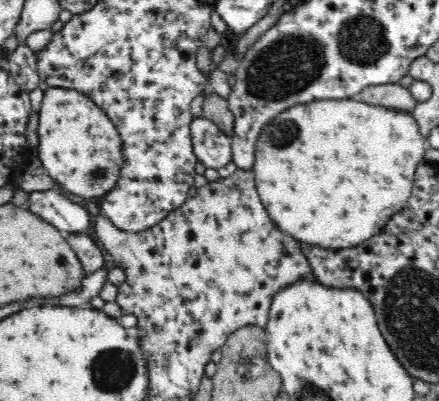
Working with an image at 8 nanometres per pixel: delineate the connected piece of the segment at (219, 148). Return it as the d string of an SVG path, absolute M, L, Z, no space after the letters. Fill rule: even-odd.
M194 117L190 123L191 145L196 161L209 169L221 169L232 160L231 138L210 119Z

